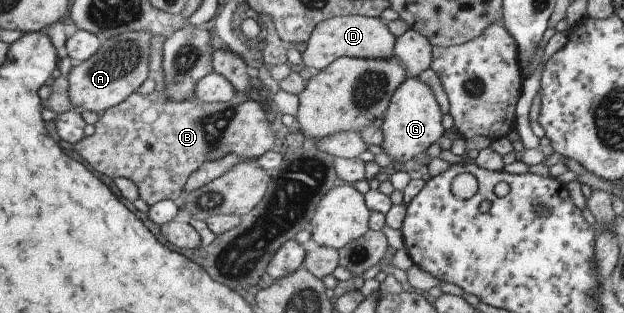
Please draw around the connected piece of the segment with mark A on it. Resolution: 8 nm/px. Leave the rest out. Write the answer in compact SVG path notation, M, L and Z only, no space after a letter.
M122 32L106 38L96 53L77 67L72 67L66 76L67 92L77 113L87 110L100 114L138 90L147 78L150 37L146 32Z

